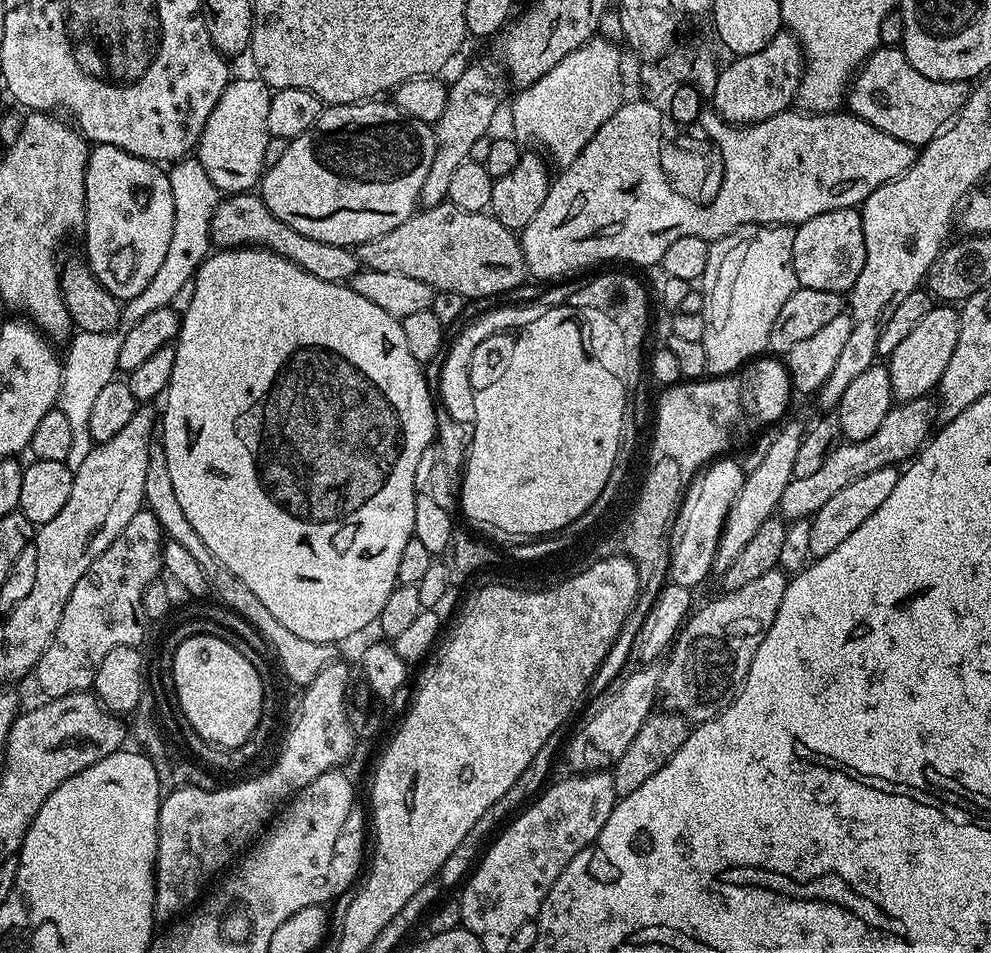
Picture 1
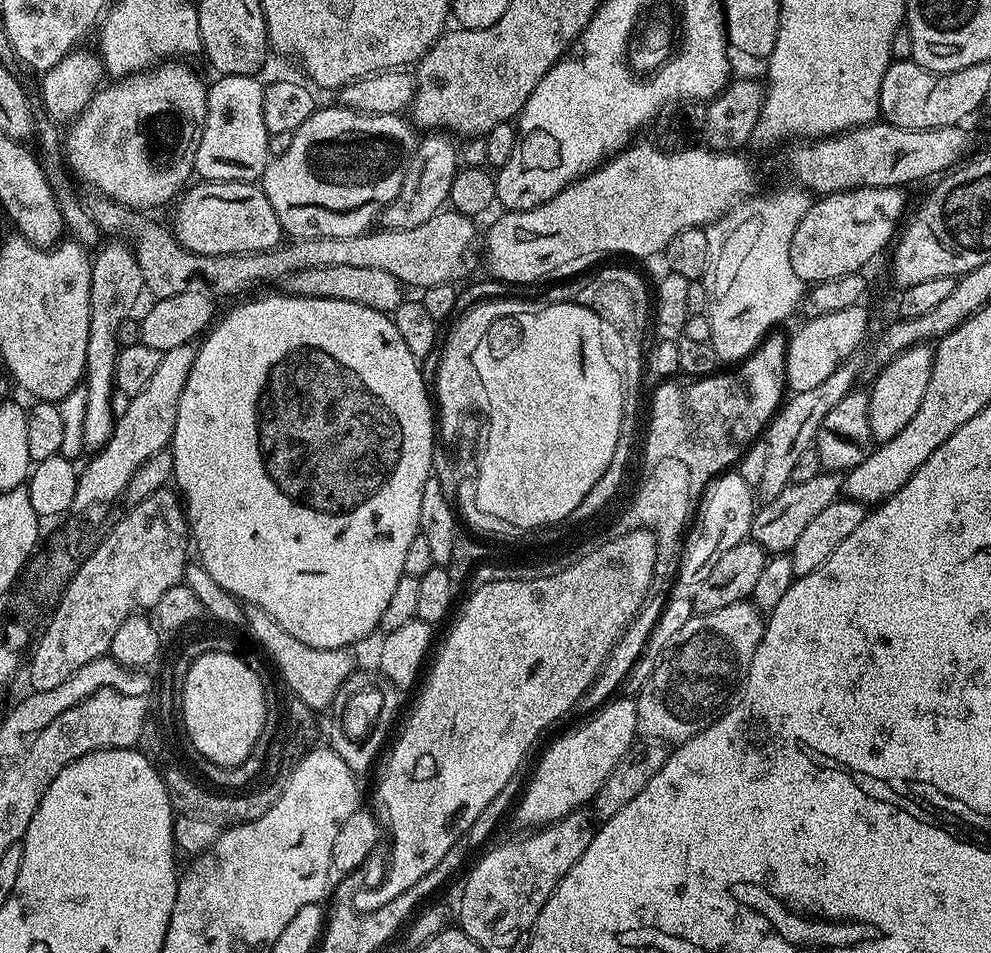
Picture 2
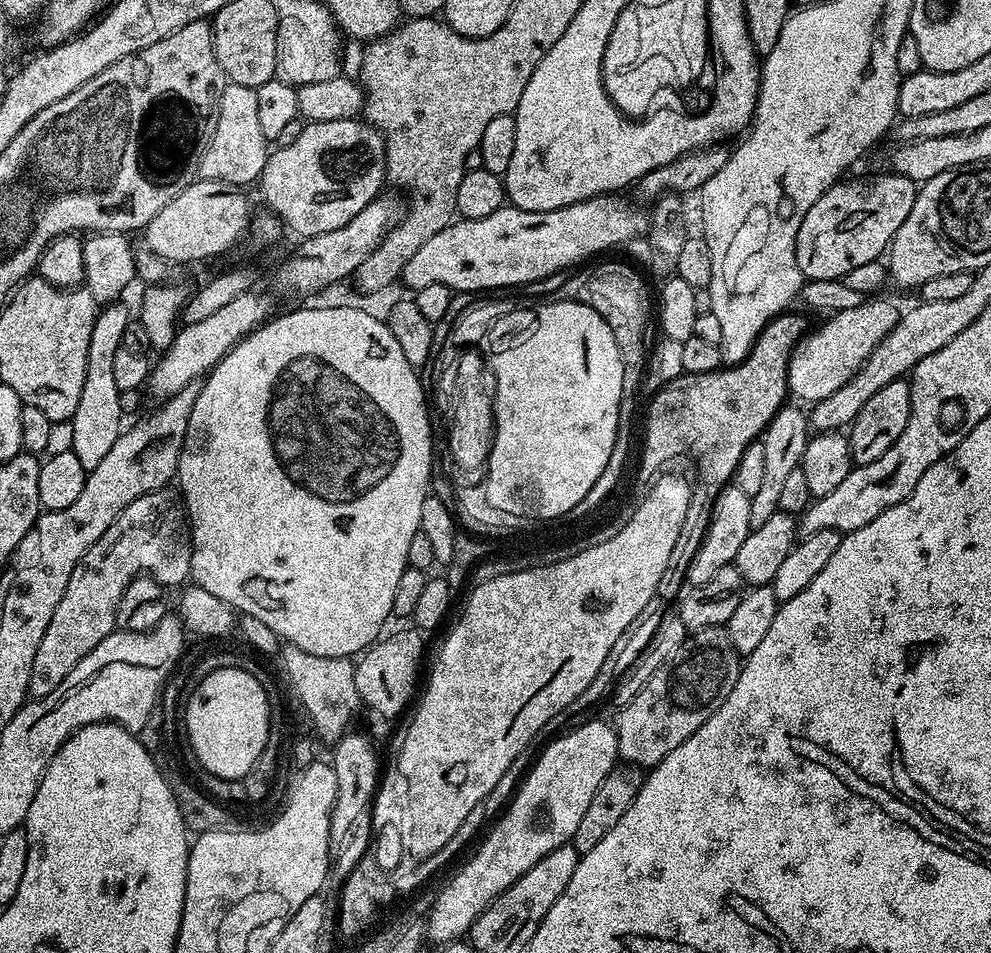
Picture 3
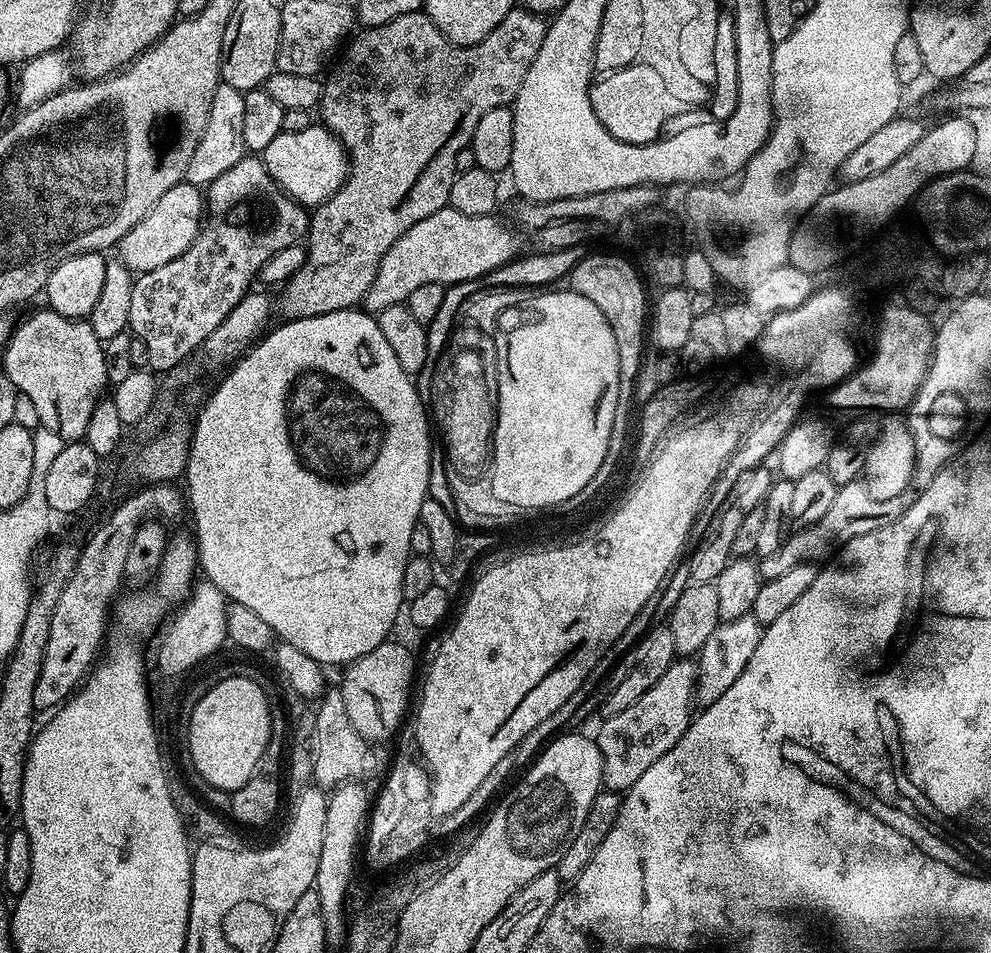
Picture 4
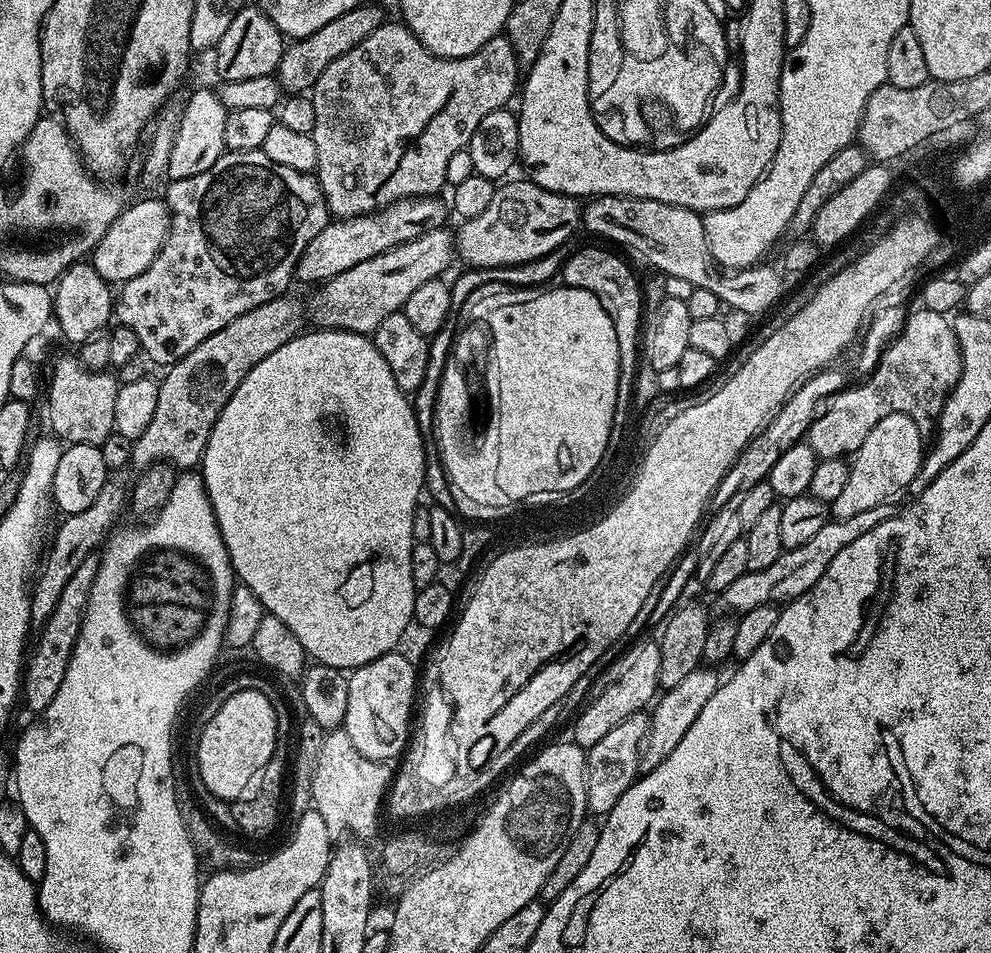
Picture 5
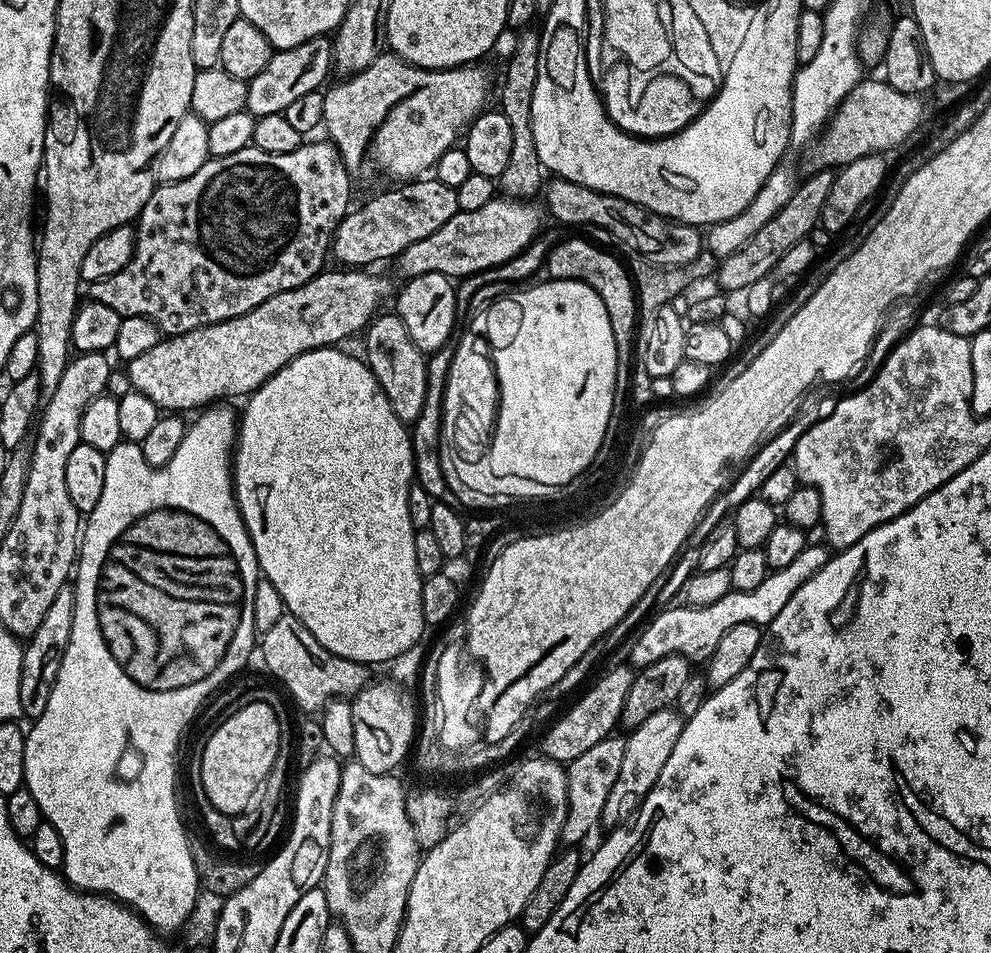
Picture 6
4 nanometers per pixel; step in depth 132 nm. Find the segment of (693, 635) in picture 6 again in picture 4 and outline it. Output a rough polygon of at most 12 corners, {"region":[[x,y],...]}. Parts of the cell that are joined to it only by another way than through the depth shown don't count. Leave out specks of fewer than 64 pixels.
{"region":[[863,479],[839,485],[818,522],[759,561],[761,581],[827,561],[896,519]]}

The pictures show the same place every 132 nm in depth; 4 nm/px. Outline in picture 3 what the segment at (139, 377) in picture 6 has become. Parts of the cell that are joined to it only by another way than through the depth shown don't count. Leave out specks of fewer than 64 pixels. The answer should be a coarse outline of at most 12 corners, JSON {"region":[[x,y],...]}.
{"region":[[620,194],[457,219],[409,290],[516,290],[646,228]]}

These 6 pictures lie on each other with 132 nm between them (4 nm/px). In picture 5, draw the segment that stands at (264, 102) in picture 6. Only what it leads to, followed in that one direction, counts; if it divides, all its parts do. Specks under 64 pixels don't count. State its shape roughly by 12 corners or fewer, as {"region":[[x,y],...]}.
{"region":[[366,2],[285,47],[281,89],[304,94],[318,74],[385,23]]}

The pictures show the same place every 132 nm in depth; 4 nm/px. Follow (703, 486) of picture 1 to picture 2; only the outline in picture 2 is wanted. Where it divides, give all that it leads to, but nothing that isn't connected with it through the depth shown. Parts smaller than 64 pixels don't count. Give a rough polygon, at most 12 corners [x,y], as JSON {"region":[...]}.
{"region":[[708,481],[680,553],[685,589],[749,539],[753,485]]}

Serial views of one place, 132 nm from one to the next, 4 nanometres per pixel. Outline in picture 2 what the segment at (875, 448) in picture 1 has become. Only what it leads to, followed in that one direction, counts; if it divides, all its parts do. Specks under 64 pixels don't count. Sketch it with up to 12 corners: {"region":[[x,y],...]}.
{"region":[[821,470],[763,501],[751,539],[768,554],[791,553],[802,530],[842,492]]}

